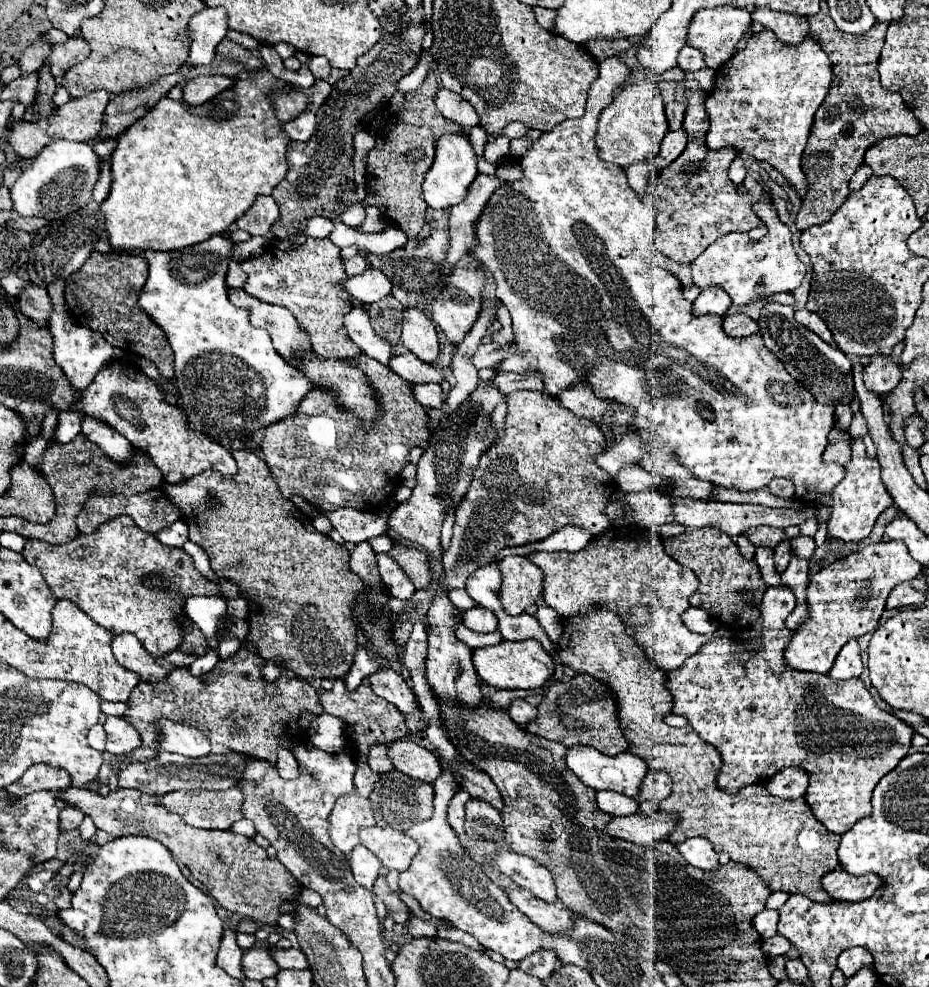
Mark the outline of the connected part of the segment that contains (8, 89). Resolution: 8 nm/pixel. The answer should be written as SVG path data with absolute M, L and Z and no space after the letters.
M35 72L9 82L1 92L1 100L17 100L25 106L31 106L35 102L35 96L37 96L37 74Z

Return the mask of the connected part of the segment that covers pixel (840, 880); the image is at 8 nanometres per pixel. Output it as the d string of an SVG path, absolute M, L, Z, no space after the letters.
M833 870L823 876L821 888L831 896L835 902L859 902L871 898L873 892L879 888L881 878L875 874L865 876L851 876L845 870Z

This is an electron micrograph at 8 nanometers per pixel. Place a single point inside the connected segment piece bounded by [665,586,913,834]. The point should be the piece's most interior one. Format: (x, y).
(762, 716)

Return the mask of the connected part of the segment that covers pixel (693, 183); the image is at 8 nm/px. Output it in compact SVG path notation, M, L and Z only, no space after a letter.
M691 96L687 102L687 112L683 120L683 130L689 136L689 144L683 154L671 162L661 174L651 178L649 194L643 202L657 206L657 230L655 248L675 262L691 264L711 242L731 232L749 232L757 228L757 216L751 208L763 195L764 186L753 177L746 176L743 185L747 193L739 194L738 185L729 180L727 170L737 158L737 150L709 150L705 144L705 134L709 128L709 118L705 104L699 96Z

